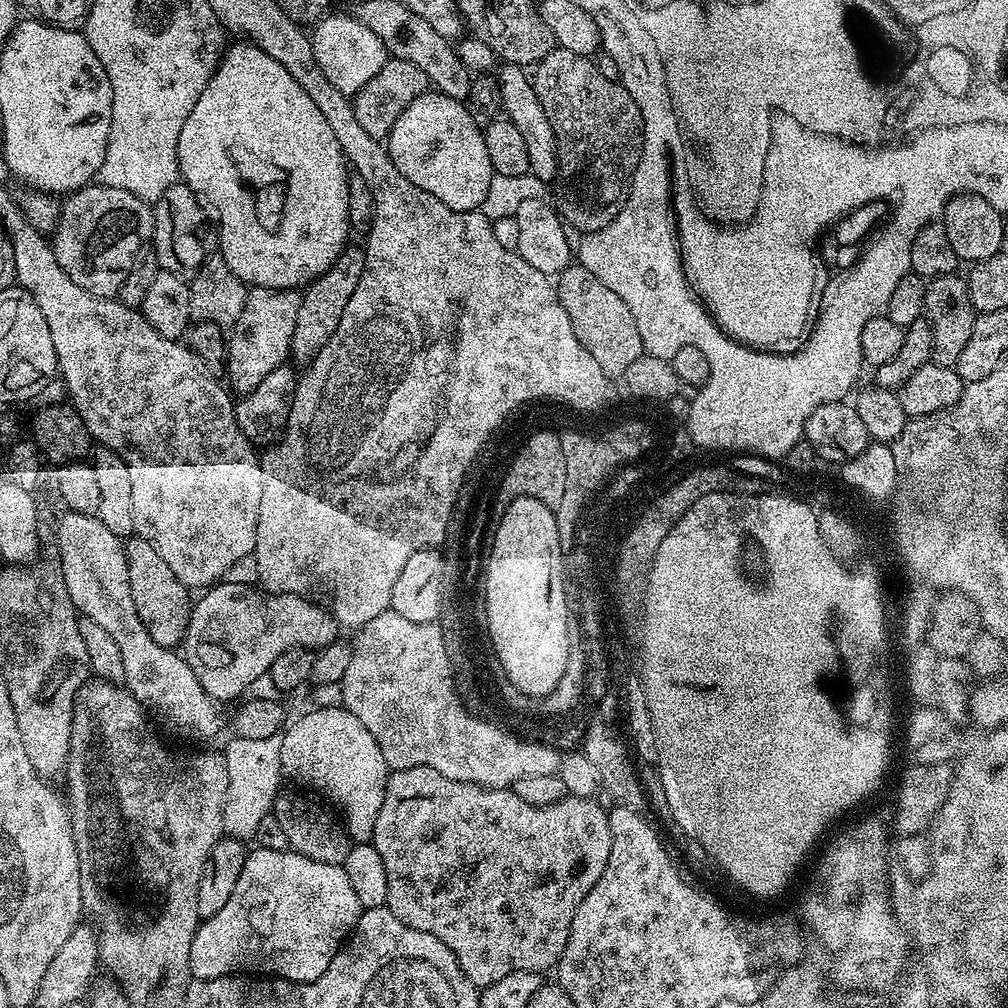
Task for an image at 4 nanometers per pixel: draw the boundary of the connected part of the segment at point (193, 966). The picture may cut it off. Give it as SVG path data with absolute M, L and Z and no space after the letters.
M253 847L244 857L242 874L238 874L238 882L234 886L234 894L226 901L226 906L218 910L209 920L203 921L194 934L194 942L190 942L190 970L197 980L209 980L210 978L222 978L233 974L263 974L268 978L279 978L281 980L294 980L303 982L306 980L317 980L326 974L330 962L338 955L342 945L352 934L362 909L358 897L354 895L350 878L346 878L346 870L338 864L327 864L326 862L314 862L314 858L306 858L302 854L291 850L279 852L260 847Z

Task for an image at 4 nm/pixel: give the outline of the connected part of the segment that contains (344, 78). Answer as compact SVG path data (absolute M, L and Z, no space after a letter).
M325 15L311 29L310 39L314 58L318 62L318 66L322 66L322 74L326 74L326 78L330 78L330 82L334 82L334 86L338 86L338 90L355 94L358 90L362 90L362 86L366 86L366 82L370 82L370 78L374 78L374 74L378 74L378 70L382 70L389 55L382 46L378 34L374 34L374 30L362 26L362 22L358 22L355 15L332 15Z

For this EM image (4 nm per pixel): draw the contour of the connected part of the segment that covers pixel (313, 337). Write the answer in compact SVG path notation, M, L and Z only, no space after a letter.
M345 246L340 252L339 258L317 280L313 280L307 291L301 295L298 323L294 326L294 338L290 353L291 359L297 365L311 364L312 359L322 350L322 346L326 346L326 342L330 342L334 330L338 330L338 322L342 322L342 310L346 310L346 302L350 302L350 294L354 294L355 288L358 287L358 281L362 279L363 269L363 247Z

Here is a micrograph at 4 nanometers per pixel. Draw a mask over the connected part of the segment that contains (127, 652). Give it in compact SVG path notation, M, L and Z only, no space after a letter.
M70 511L63 515L56 528L56 544L60 547L58 559L64 585L77 613L98 622L98 626L114 638L122 652L123 683L128 691L145 709L161 712L178 731L197 736L200 740L210 739L220 728L220 720L216 717L217 705L206 694L202 682L198 682L183 655L158 646L158 642L150 638L146 626L142 626L142 618L138 618L138 610L134 610L134 598L130 594L130 574L126 570L121 537L110 534L97 515Z

